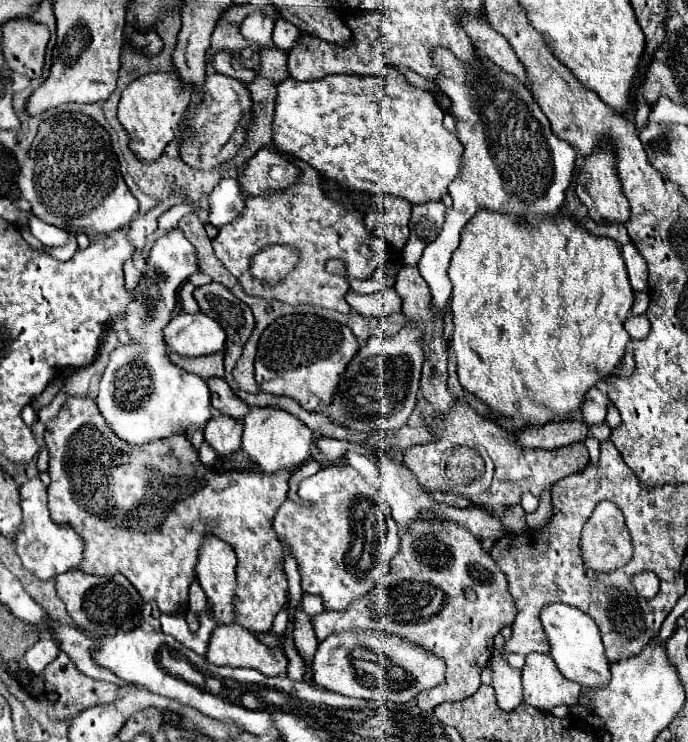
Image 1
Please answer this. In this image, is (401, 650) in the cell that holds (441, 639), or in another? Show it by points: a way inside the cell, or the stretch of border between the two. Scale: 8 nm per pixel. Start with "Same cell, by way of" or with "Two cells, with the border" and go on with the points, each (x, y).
Two cells, with the border (391, 634), (400, 637), (402, 640), (407, 640), (409, 643), (417, 644), (417, 647), (424, 648), (425, 651), (431, 652), (431, 655), (441, 660)

